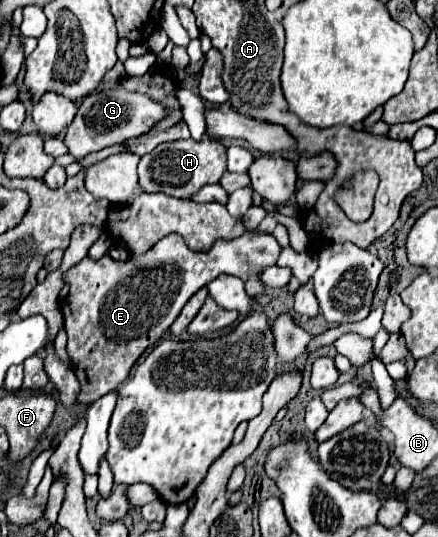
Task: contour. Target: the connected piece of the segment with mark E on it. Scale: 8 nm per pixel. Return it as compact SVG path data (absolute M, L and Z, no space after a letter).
M246 231L238 239L232 241L216 241L210 251L206 253L192 253L180 235L170 233L168 237L162 237L148 253L144 255L132 255L130 261L114 261L112 257L104 255L98 261L82 259L78 265L74 265L66 275L64 281L68 285L68 293L60 297L60 309L64 315L64 327L68 331L68 353L74 359L74 373L82 385L80 401L94 403L102 395L114 391L128 375L132 365L138 361L138 357L154 345L166 329L176 321L182 307L188 303L188 299L204 285L208 285L212 279L216 279L222 273L236 275L246 283L246 291L252 297L264 295L266 285L260 281L260 273L272 265L276 265L278 255L282 247L278 245L276 237L272 233L258 233L258 231Z

